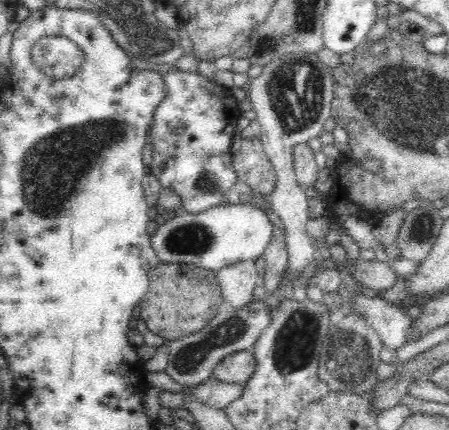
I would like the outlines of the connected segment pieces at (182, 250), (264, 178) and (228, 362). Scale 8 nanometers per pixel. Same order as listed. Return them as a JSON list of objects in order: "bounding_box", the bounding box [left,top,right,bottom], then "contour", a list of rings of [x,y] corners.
[{"bounding_box":[151,202,273,272],"contour":[[[250,202],[220,204],[198,214],[179,212],[174,218],[158,225],[156,232],[152,234],[151,244],[160,263],[195,264],[217,272],[241,260],[255,262],[262,256],[264,249],[268,248],[273,228],[265,211]]]},{"bounding_box":[233,139,276,197],"contour":[[[242,139],[239,154],[236,155],[233,165],[238,180],[248,184],[254,193],[268,197],[273,191],[276,173],[260,139]]]},{"bounding_box":[211,350,256,385],"contour":[[[251,350],[231,352],[213,368],[211,376],[220,382],[244,385],[255,371],[256,359]]]}]

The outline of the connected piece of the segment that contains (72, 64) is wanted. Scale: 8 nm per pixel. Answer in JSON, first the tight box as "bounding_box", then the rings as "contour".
{"bounding_box":[30,36,84,79],"contour":[[[64,36],[41,39],[31,49],[30,56],[35,63],[35,70],[50,79],[70,78],[84,62],[82,47]]]}

